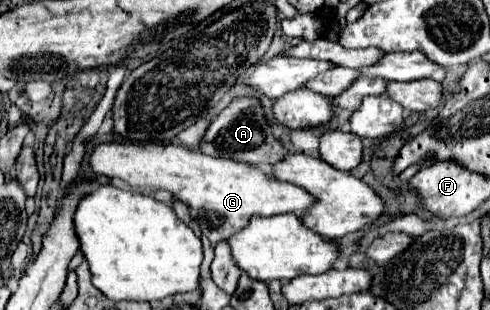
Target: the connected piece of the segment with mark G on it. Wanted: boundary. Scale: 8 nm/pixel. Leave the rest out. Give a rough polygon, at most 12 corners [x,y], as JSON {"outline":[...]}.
{"outline":[[100,143],[96,175],[188,205],[212,245],[310,195],[174,143]]}

